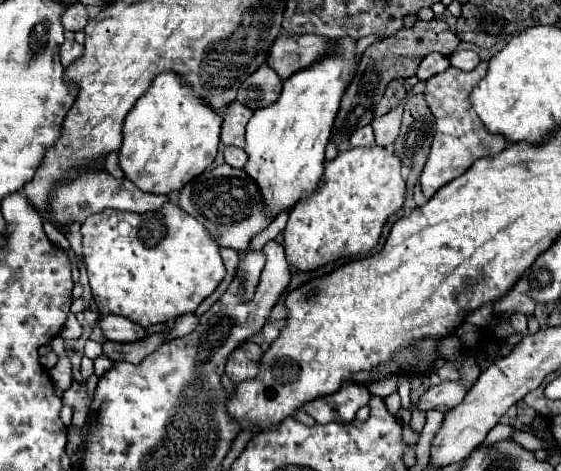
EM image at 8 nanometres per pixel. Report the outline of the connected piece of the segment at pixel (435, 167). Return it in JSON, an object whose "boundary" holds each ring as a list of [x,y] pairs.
{"boundary":[[[484,61],[472,71],[460,71],[450,65],[446,71],[436,73],[434,77],[430,77],[426,81],[424,97],[426,97],[430,111],[436,117],[434,143],[432,143],[428,161],[424,165],[424,171],[420,175],[420,187],[422,187],[422,193],[426,199],[430,199],[440,187],[444,187],[452,179],[460,177],[466,169],[470,169],[470,165],[476,159],[498,155],[508,145],[506,139],[502,139],[500,135],[490,135],[482,127],[482,121],[478,119],[476,111],[472,109],[472,105],[468,101],[470,91],[486,75],[486,69],[488,69],[488,65]]]}

